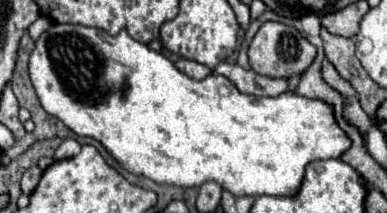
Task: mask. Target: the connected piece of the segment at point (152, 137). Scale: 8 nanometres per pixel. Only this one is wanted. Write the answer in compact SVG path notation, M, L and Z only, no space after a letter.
M53 24L35 42L35 48L33 48L31 56L29 56L29 76L31 76L31 82L35 86L37 96L41 100L41 106L51 116L59 118L77 136L91 136L97 142L101 142L105 146L105 150L125 170L129 170L133 174L147 176L147 178L155 180L155 182L159 182L159 184L175 184L175 186L181 186L181 188L189 188L189 186L201 186L207 180L215 180L225 190L229 190L233 196L263 196L263 194L269 194L269 196L291 196L291 194L295 194L299 190L305 166L309 162L321 160L321 158L339 158L351 146L351 140L335 124L331 106L327 106L325 102L311 100L311 98L305 98L305 96L297 96L293 92L283 92L283 94L273 96L273 98L271 96L243 94L243 92L237 90L237 86L229 78L217 76L217 74L209 74L203 80L193 80L193 78L185 76L183 72L179 72L175 68L175 64L169 58L165 58L161 52L155 52L147 44L141 44L141 42L133 40L127 34L127 30L121 30L117 36L111 36L105 30L89 28L89 26L81 26L81 24Z

